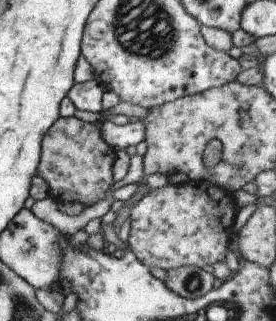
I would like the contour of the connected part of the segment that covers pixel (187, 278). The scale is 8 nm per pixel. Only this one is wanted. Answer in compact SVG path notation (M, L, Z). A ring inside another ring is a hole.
M177 267L166 273L167 279L163 284L183 298L197 298L213 288L212 274L197 267Z

